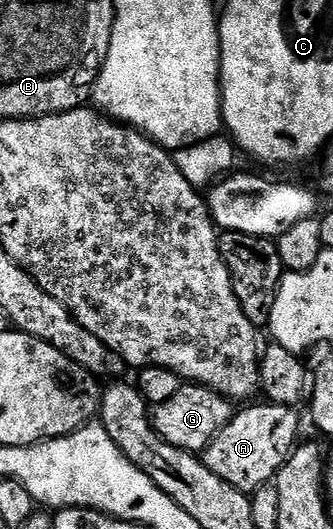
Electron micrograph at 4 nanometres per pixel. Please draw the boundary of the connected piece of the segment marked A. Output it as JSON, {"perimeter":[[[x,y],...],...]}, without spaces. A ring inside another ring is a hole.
{"perimeter":[[[248,404],[243,407],[248,409],[243,409],[240,413],[238,410],[201,454],[205,467],[209,467],[217,479],[225,479],[225,483],[248,495],[263,485],[274,482],[276,473],[297,445],[295,436],[299,433],[299,417],[294,413],[295,409],[291,405],[266,404]]]}

